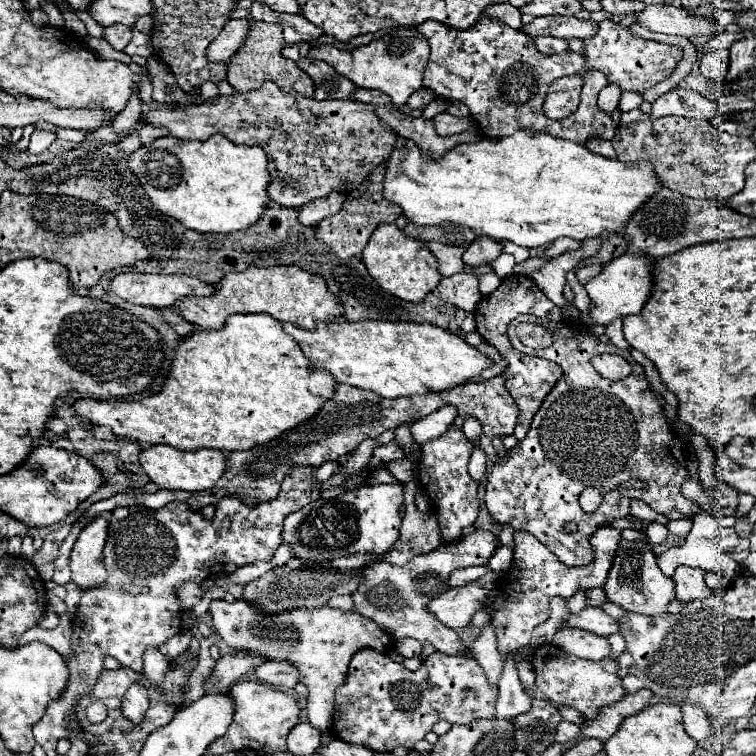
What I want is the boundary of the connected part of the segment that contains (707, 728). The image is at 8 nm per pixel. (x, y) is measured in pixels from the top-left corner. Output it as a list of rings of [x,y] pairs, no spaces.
[[[683,704],[681,712],[683,712],[683,726],[691,738],[705,740],[711,734],[711,724],[705,710],[693,704]]]

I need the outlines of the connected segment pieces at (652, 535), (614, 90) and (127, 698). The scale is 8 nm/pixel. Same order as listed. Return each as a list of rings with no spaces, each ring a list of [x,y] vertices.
[[[651,522],[647,528],[645,528],[645,532],[647,532],[647,538],[649,538],[649,542],[651,542],[651,546],[655,546],[655,544],[659,544],[661,540],[665,540],[665,536],[667,536],[667,526],[665,524],[659,524],[659,522]]]
[[[607,84],[607,86],[599,92],[599,108],[601,108],[603,112],[611,114],[611,112],[617,108],[617,104],[619,104],[621,94],[623,94],[623,90],[619,90],[619,86]]]
[[[139,682],[137,686],[131,686],[131,690],[127,690],[127,694],[123,696],[123,714],[139,724],[143,722],[145,714],[149,710],[149,690],[143,682]]]

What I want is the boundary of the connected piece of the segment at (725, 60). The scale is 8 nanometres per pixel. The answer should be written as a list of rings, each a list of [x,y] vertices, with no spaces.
[[[713,50],[699,58],[699,70],[709,80],[725,80],[729,70],[729,50]]]

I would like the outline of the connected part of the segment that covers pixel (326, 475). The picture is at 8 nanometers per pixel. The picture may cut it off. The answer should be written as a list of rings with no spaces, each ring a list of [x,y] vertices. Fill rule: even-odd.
[[[336,461],[326,462],[321,466],[317,467],[317,472],[315,474],[316,480],[324,482],[328,480],[335,472],[336,466],[339,463]]]

